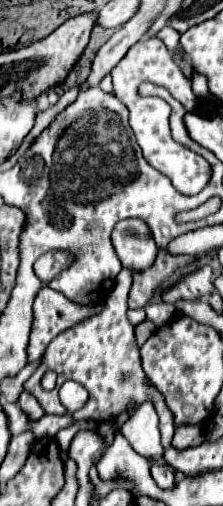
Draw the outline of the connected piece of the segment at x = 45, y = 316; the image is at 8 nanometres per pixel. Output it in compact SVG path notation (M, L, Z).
M42 288L34 302L34 324L28 342L28 364L36 362L44 354L46 346L60 332L72 328L84 318L90 318L92 314L98 314L100 310L102 306L78 306L54 290Z

